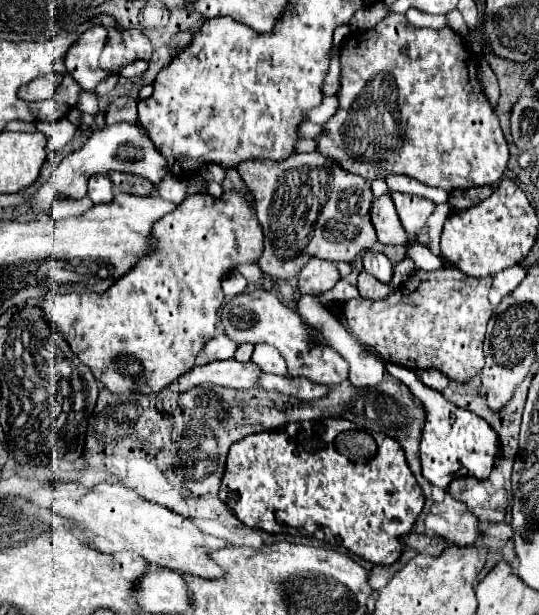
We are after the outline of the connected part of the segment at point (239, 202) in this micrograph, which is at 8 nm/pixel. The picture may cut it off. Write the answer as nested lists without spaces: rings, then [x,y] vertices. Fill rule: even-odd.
[[[236,192],[222,194],[218,202],[212,196],[186,198],[174,212],[166,214],[154,224],[154,236],[160,248],[148,254],[130,274],[120,278],[104,294],[50,294],[42,302],[48,322],[58,326],[68,340],[72,352],[92,370],[94,378],[102,382],[110,392],[158,392],[170,386],[186,368],[194,366],[198,350],[204,346],[216,328],[216,310],[222,306],[224,294],[220,288],[222,278],[242,262],[258,262],[262,254],[262,228],[256,220],[254,208],[246,204]],[[100,302],[122,302],[122,310],[112,306],[102,306]],[[120,358],[138,360],[142,364],[142,374],[130,378],[118,366]]]

